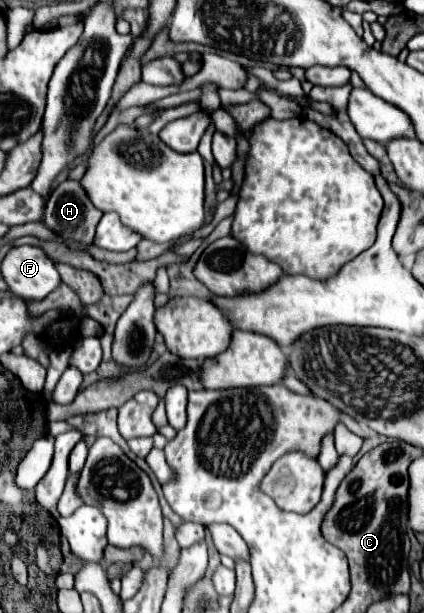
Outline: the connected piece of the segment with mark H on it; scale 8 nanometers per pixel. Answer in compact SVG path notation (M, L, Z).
M64 180L56 186L44 210L44 224L52 232L86 244L92 242L100 218L102 212L92 204L78 180Z

